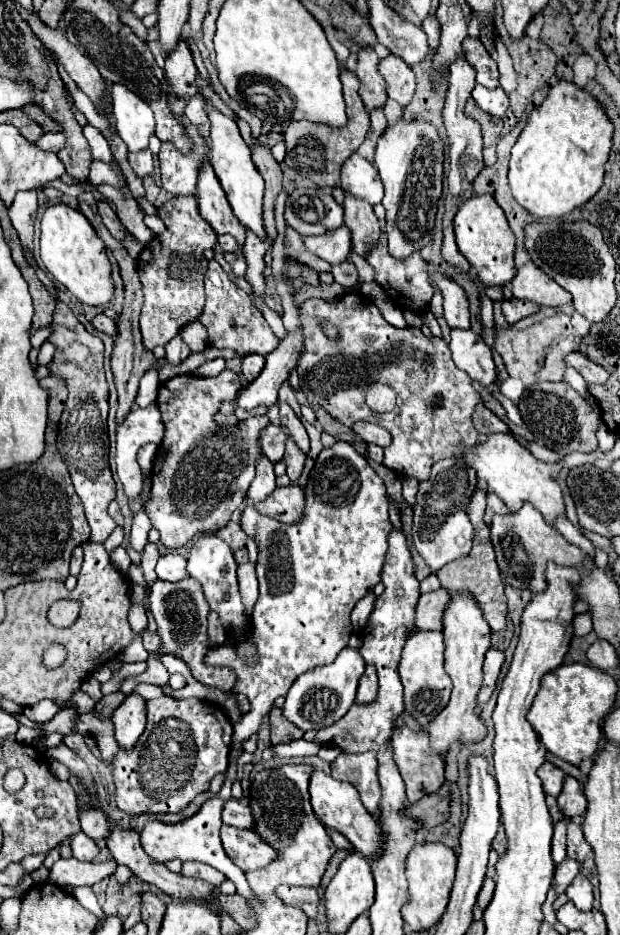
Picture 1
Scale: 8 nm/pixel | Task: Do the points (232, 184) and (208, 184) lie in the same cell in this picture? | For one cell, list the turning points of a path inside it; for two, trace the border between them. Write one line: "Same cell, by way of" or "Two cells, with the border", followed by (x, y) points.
Two cells, with the border (210, 163), (225, 191), (233, 214), (235, 214), (246, 229)

